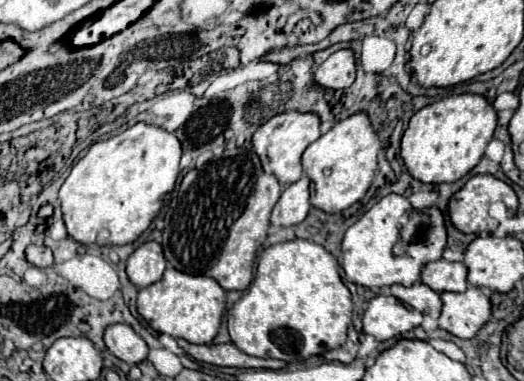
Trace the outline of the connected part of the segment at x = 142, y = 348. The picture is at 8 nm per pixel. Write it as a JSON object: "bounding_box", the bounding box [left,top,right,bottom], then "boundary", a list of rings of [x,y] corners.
{"bounding_box":[104,323,148,363],"boundary":[[[124,323],[110,325],[104,333],[104,343],[118,359],[126,363],[140,363],[148,353],[148,345],[144,343],[144,339]]]}

